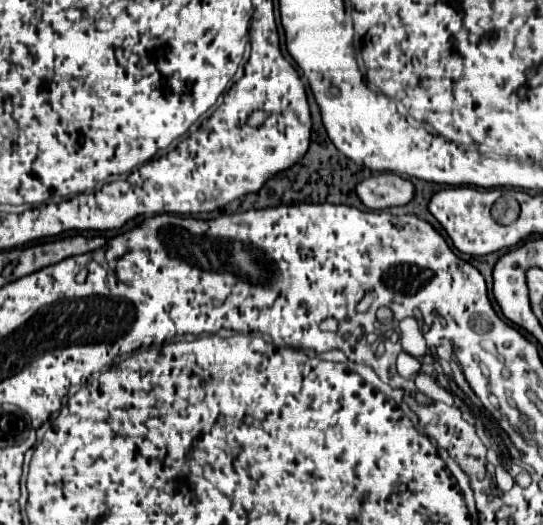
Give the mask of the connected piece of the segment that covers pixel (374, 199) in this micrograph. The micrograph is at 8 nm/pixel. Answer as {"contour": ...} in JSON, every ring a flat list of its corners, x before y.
{"contour":[[385,172,361,180,355,186,355,194,369,210,383,210,407,204,413,198,413,184,397,174]]}

